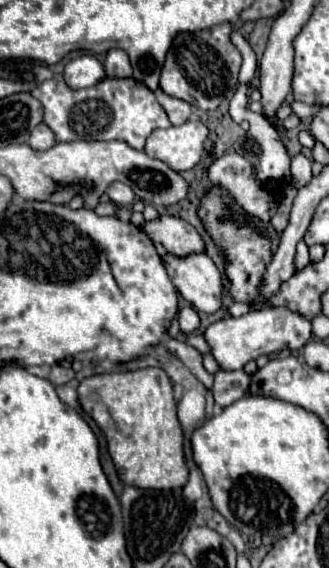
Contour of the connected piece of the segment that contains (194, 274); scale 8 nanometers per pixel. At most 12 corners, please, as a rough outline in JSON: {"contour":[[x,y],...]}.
{"contour":[[204,252],[162,262],[198,312],[222,306],[222,276]]}

